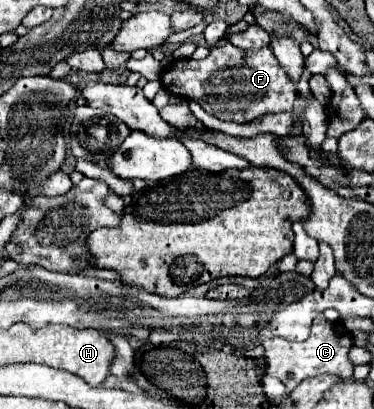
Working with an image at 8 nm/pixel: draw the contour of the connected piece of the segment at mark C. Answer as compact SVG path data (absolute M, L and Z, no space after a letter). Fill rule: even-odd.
M319 315L313 321L309 339L305 339L301 343L285 341L281 337L273 337L273 339L265 339L261 345L265 347L265 359L269 363L267 375L271 375L271 377L279 379L281 383L285 383L285 387L289 391L293 391L303 379L317 377L321 373L337 375L345 381L353 377L353 363L349 359L349 349L353 347L353 335L339 321L331 323L323 315Z

